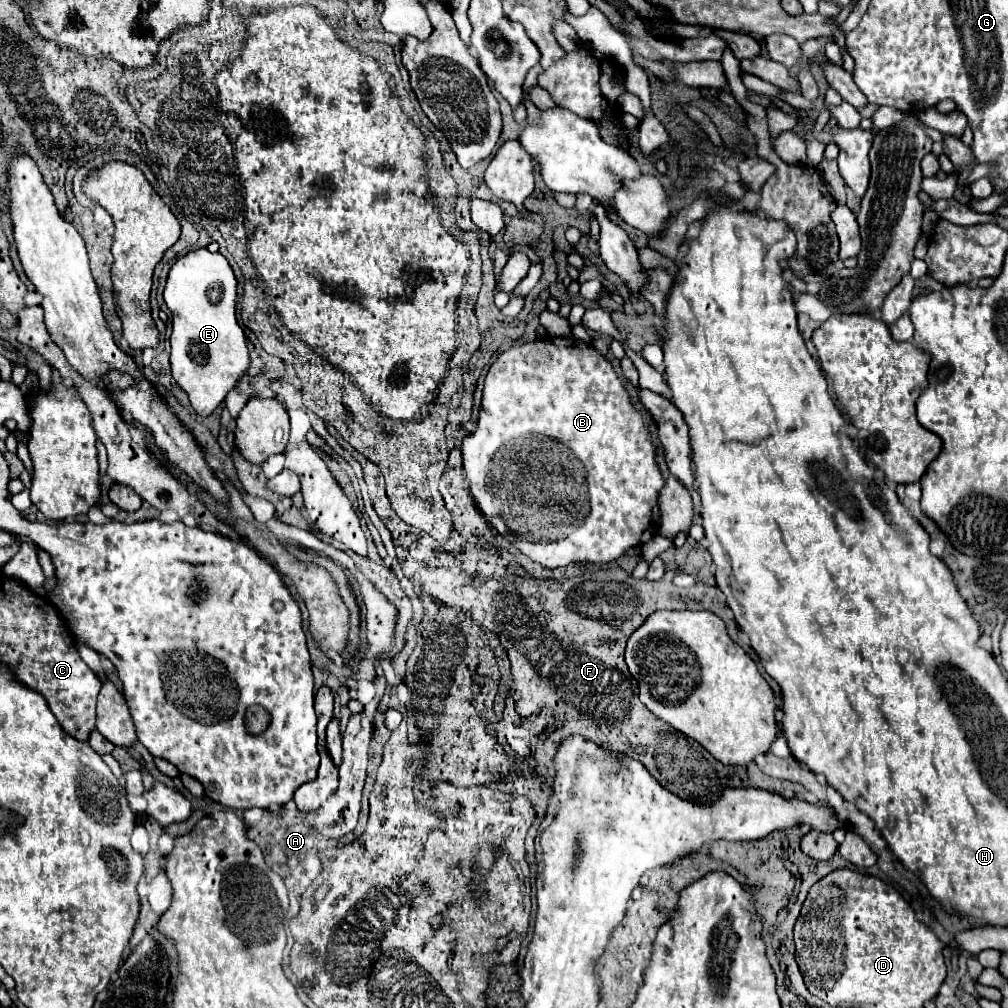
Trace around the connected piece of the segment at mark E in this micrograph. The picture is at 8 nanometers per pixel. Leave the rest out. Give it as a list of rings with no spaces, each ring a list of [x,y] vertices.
[[[200,248],[178,258],[168,272],[168,282],[164,288],[164,302],[172,314],[172,336],[170,336],[172,376],[176,384],[188,394],[192,408],[200,416],[208,416],[224,402],[228,390],[234,388],[236,380],[246,372],[250,364],[246,336],[236,318],[238,280],[226,256],[222,256],[220,252],[212,254],[208,248]]]

